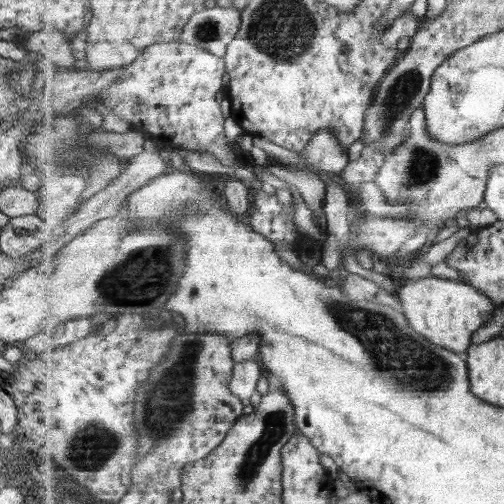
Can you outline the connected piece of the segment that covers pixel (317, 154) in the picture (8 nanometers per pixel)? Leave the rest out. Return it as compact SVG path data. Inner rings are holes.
M330 129L314 134L309 145L299 153L274 144L271 139L257 136L254 147L269 154L273 164L325 174L342 174L349 165L349 152L341 146L338 136Z

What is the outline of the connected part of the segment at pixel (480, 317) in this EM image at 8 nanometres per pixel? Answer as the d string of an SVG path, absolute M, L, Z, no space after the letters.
M426 277L406 282L399 291L399 302L411 328L420 332L436 345L466 355L472 345L472 337L493 317L499 306L489 296L465 282Z

